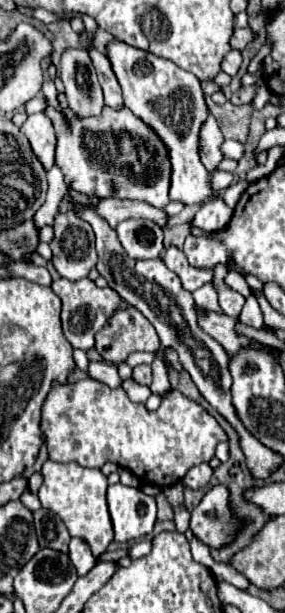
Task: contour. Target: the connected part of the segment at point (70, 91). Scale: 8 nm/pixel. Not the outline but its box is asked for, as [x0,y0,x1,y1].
[61,49,103,117]

